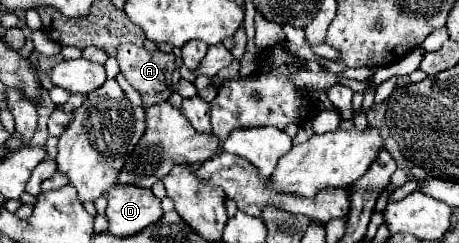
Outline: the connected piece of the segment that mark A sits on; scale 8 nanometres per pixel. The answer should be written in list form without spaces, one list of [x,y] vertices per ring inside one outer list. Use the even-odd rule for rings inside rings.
[[[123,45],[117,51],[121,73],[141,93],[143,107],[171,97],[175,55],[149,51],[143,45]]]

